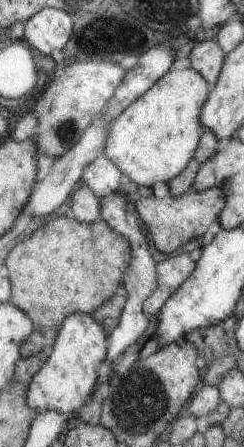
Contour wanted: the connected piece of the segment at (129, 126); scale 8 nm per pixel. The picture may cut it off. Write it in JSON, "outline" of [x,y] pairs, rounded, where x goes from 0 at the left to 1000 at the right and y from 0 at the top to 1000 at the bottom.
{"outline":[[[783,150],[730,157],[701,152],[451,273],[414,349],[447,356],[504,391],[570,416],[619,418],[627,407],[693,407],[766,371],[807,331],[807,313],[836,293],[816,277],[816,251],[861,199],[848,181]]]}

